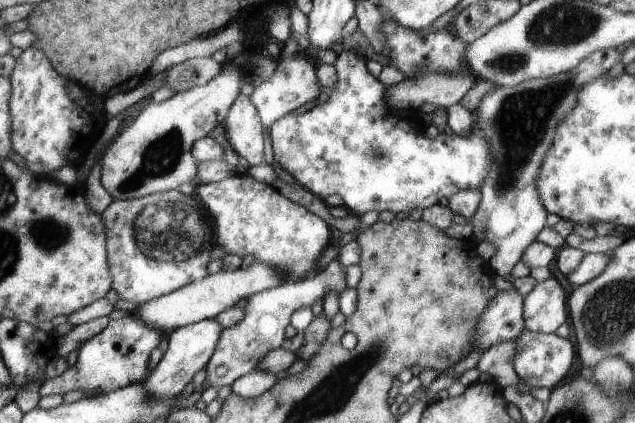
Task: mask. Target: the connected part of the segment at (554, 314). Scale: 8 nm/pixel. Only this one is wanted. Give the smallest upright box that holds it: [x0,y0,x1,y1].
[524,277,567,333]

